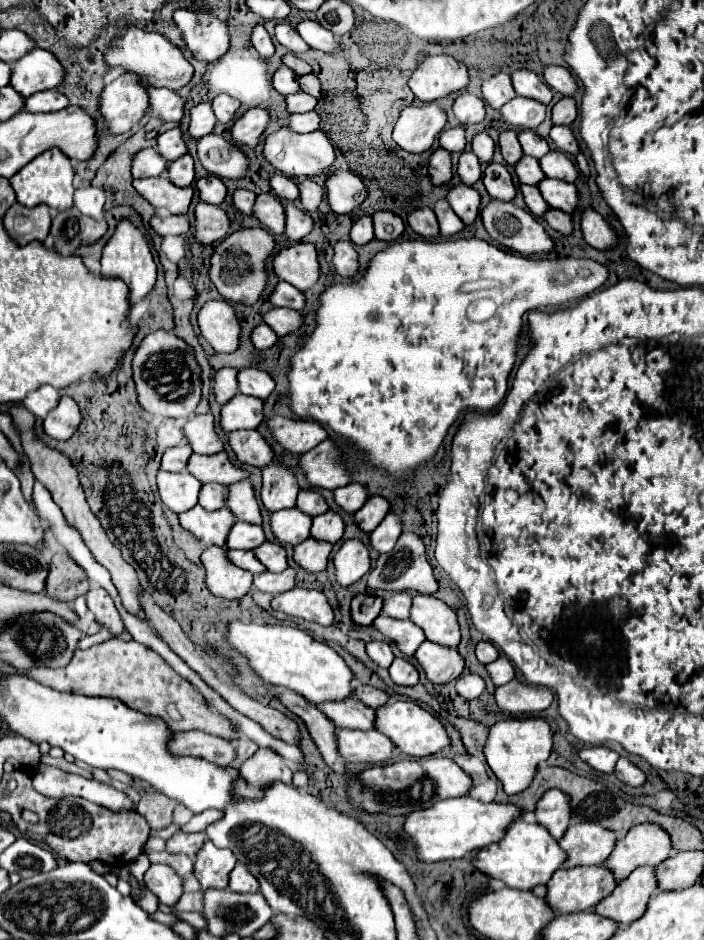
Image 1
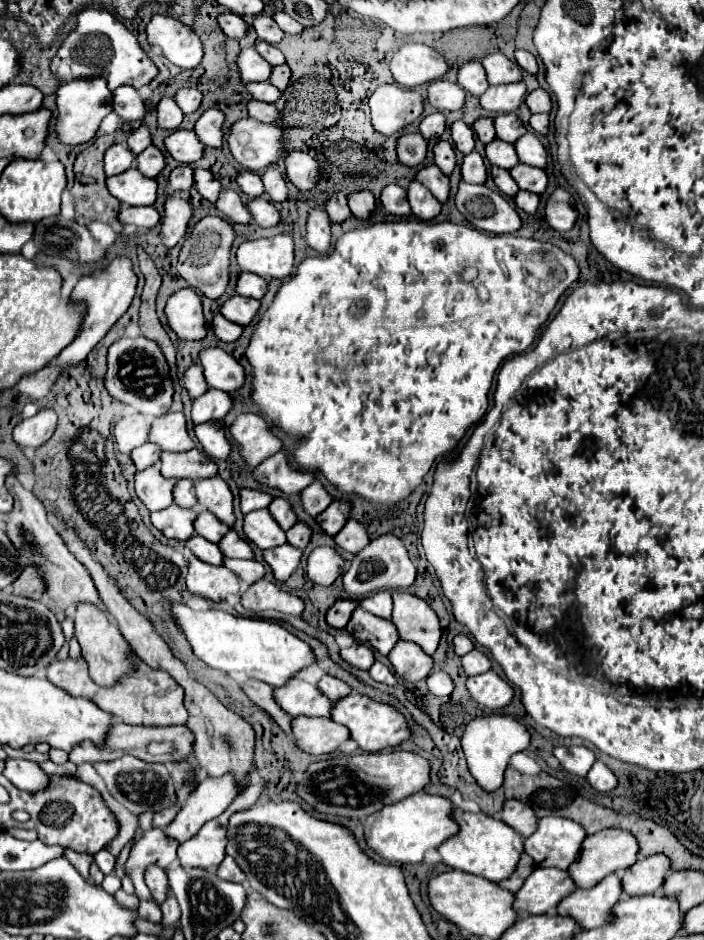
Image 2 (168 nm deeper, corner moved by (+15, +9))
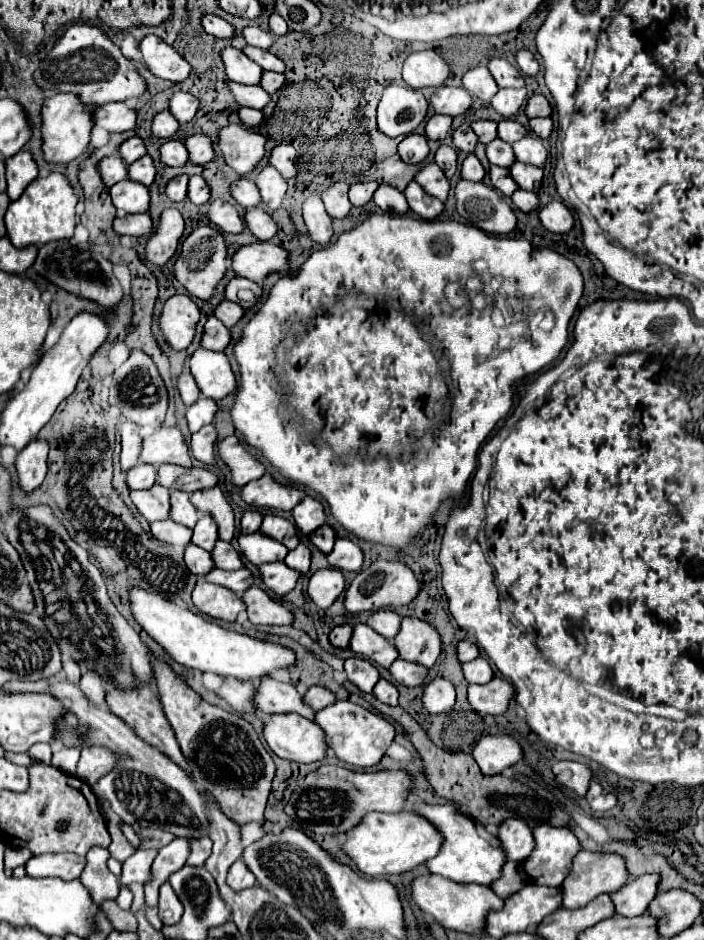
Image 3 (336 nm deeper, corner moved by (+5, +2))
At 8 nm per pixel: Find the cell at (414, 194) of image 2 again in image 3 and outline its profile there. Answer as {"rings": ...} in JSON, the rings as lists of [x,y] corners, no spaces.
{"rings":[[[416,182],[408,184],[408,188],[404,190],[404,196],[408,200],[410,210],[416,216],[424,218],[424,220],[436,220],[442,214],[442,210],[444,210],[444,204],[438,198],[426,194],[424,188],[420,184],[416,184]]]}

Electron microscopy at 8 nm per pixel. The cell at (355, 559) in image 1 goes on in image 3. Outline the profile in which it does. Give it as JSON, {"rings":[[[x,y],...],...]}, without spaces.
{"rings":[[[322,568],[312,574],[308,582],[308,596],[316,602],[320,608],[330,608],[332,602],[340,596],[344,590],[344,574],[334,568]]]}

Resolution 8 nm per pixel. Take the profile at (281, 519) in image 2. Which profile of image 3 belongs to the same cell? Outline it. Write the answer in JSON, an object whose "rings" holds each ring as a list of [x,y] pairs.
{"rings":[[[266,514],[264,516],[264,522],[260,526],[260,532],[264,532],[266,536],[272,536],[274,540],[282,542],[286,548],[296,548],[298,542],[300,542],[300,536],[298,536],[298,530],[292,522],[288,522],[286,518],[282,516],[276,516],[276,514]]]}

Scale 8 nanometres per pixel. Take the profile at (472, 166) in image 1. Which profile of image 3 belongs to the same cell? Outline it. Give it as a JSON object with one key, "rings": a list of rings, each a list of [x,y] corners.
{"rings":[[[440,146],[438,152],[436,152],[436,164],[444,170],[444,174],[448,178],[452,178],[456,168],[458,168],[458,154],[456,154],[456,150],[450,148],[450,146]]]}

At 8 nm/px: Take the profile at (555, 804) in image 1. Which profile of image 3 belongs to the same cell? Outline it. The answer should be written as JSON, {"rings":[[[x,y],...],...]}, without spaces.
{"rings":[[[510,818],[502,822],[498,838],[502,842],[508,860],[524,862],[534,850],[534,834],[530,826],[526,826],[526,822],[522,822],[520,818]]]}

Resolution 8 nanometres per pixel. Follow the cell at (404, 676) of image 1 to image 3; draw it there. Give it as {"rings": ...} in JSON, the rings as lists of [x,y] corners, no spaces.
{"rings":[[[380,678],[378,684],[374,686],[374,694],[384,704],[390,704],[390,706],[396,706],[398,704],[398,688],[392,682],[384,680],[384,678]]]}

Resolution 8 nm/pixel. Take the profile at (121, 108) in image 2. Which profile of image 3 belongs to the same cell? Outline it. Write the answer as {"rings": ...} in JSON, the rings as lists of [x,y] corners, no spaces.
{"rings":[[[110,102],[106,106],[98,106],[94,112],[94,124],[106,128],[108,132],[126,132],[136,128],[138,112],[124,102]]]}

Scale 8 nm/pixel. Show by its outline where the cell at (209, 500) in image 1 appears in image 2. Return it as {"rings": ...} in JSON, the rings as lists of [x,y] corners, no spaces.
{"rings":[[[188,479],[176,481],[172,495],[174,495],[174,503],[178,507],[184,507],[184,509],[196,507],[196,495],[192,495],[192,481],[188,481]]]}

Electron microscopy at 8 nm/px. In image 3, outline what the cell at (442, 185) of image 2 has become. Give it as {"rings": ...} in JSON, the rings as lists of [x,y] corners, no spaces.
{"rings":[[[426,164],[414,178],[418,184],[422,184],[422,188],[430,194],[436,196],[440,202],[446,202],[448,198],[448,190],[450,190],[450,182],[448,178],[442,174],[442,168],[436,164]]]}

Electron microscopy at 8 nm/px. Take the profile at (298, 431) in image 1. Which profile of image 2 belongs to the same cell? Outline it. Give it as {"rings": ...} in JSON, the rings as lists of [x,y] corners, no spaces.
{"rings":[[[244,413],[230,425],[232,439],[240,445],[240,457],[248,467],[256,467],[266,457],[280,451],[282,441],[274,437],[266,421],[256,413]]]}

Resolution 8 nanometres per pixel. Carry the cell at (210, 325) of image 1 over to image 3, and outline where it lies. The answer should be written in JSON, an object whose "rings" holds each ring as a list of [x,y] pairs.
{"rings":[[[172,296],[164,302],[160,328],[172,348],[186,350],[196,336],[198,320],[200,308],[190,296]]]}

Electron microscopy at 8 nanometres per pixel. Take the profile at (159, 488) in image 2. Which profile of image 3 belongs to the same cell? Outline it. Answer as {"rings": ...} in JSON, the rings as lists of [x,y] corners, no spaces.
{"rings":[[[154,484],[148,490],[132,490],[132,502],[148,522],[166,520],[170,516],[170,490]]]}

